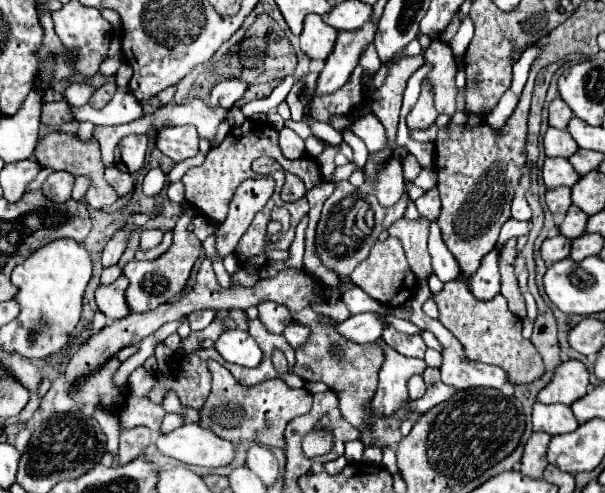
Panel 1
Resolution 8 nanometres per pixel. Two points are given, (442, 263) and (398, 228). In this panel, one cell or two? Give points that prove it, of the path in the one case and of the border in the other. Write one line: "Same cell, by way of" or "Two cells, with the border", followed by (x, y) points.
Two cells, with the border (431, 222), (427, 246), (431, 255), (433, 274)

